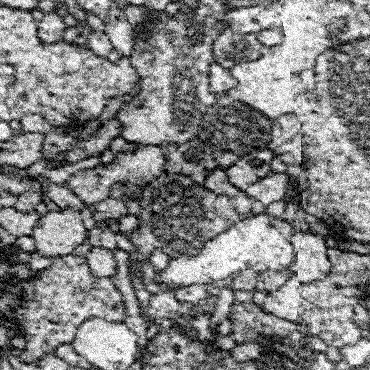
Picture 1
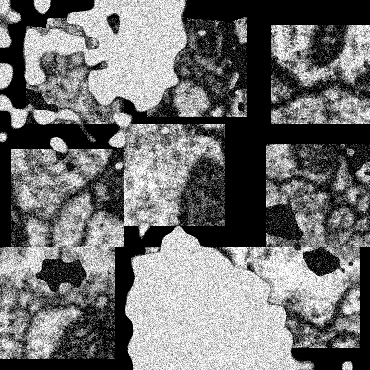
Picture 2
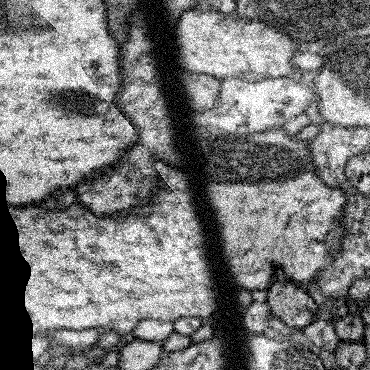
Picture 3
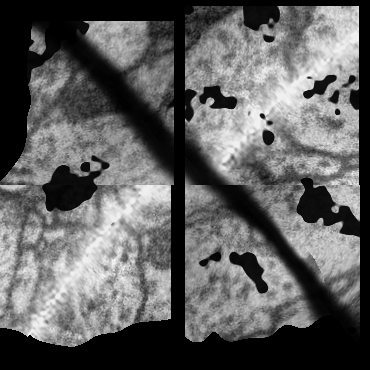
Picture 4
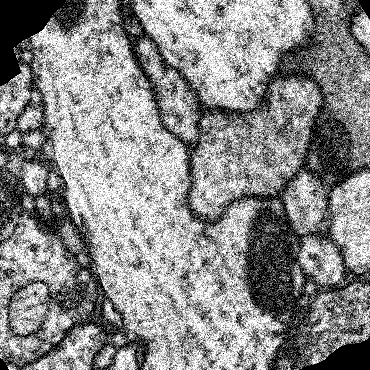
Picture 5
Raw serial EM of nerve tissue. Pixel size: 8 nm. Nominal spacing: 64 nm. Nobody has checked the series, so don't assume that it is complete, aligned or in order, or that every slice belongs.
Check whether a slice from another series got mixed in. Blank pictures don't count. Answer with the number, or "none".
1

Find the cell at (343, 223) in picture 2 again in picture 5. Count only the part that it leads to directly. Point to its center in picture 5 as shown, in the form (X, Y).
(125, 367)

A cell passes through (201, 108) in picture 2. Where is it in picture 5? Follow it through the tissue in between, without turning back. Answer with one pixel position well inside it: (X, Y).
(33, 178)

